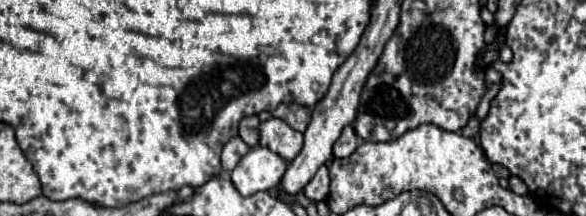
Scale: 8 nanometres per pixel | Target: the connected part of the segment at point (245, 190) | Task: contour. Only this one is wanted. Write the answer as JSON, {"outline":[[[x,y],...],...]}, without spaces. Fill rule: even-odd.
{"outline":[[[255,146],[235,166],[235,170],[231,172],[231,180],[243,196],[249,196],[277,186],[287,166],[289,162],[285,162],[279,154],[271,152],[269,148]]]}

